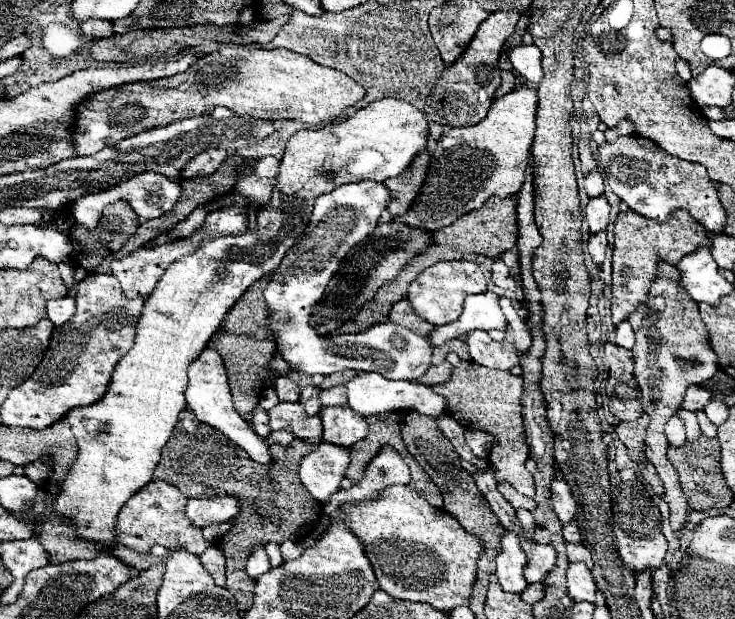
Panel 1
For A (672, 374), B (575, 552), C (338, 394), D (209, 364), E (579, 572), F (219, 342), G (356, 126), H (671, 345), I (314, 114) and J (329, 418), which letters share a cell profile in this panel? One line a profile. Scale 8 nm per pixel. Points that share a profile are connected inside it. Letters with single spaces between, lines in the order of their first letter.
A H
B
C
D
E
F
G
I
J

